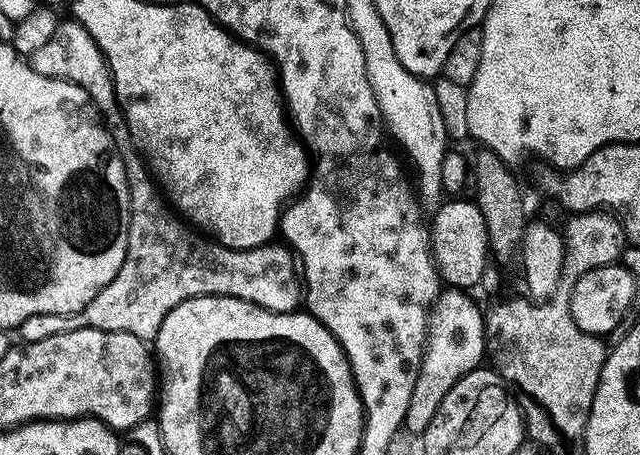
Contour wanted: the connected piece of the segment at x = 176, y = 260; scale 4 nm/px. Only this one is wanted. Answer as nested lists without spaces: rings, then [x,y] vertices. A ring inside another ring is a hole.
[[[76,20],[68,21],[62,21],[50,42],[31,55],[31,65],[35,72],[43,76],[62,78],[64,82],[73,82],[83,88],[101,110],[106,126],[121,151],[127,172],[133,209],[129,247],[127,260],[119,276],[115,276],[115,280],[107,284],[107,288],[103,288],[95,300],[91,300],[82,314],[31,316],[31,320],[19,328],[20,341],[51,340],[51,336],[63,336],[67,332],[80,330],[123,332],[136,338],[156,340],[163,328],[163,320],[167,320],[167,316],[171,316],[179,304],[187,304],[187,300],[196,298],[238,298],[253,302],[272,314],[298,313],[303,306],[303,274],[288,245],[270,244],[254,250],[232,250],[202,236],[170,209],[155,185],[146,159],[132,139],[124,107],[113,86],[113,73],[99,44],[95,44],[87,28],[80,26]]]

